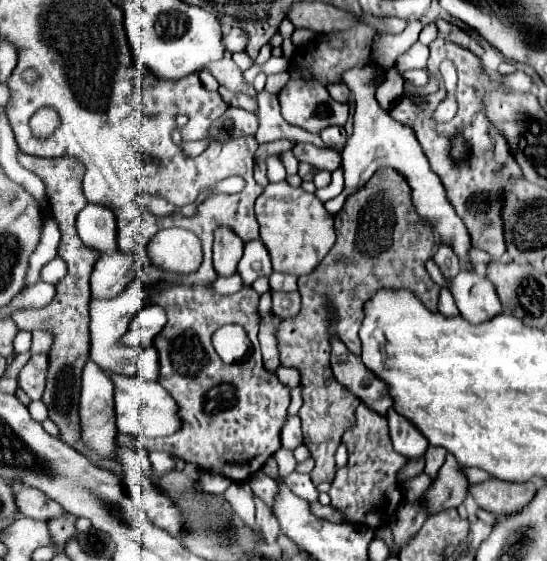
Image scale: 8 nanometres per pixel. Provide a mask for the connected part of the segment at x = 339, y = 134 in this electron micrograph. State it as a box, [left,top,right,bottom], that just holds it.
[322,126,346,152]

